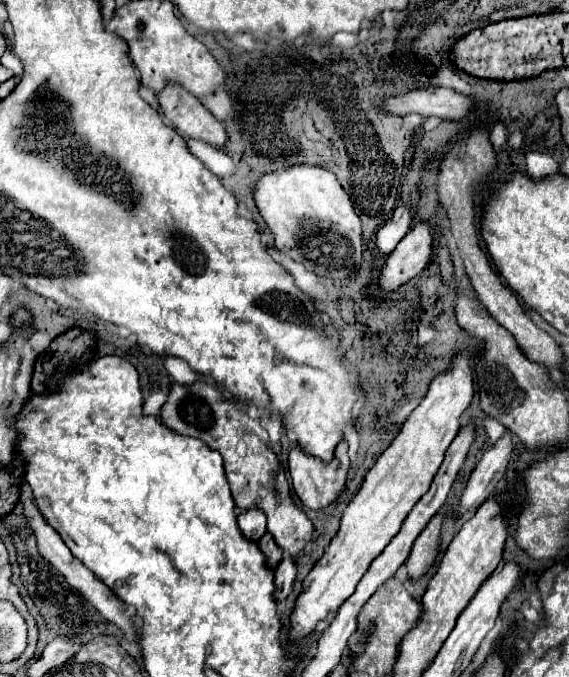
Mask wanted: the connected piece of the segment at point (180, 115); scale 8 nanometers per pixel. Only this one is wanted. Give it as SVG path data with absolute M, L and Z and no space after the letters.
M169 84L159 94L161 112L185 140L199 140L215 148L225 148L225 126L203 106L203 102L177 84Z

